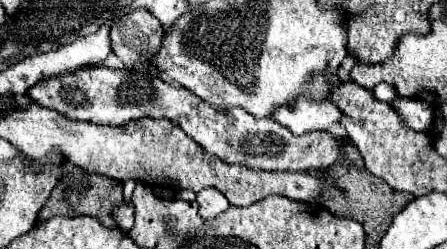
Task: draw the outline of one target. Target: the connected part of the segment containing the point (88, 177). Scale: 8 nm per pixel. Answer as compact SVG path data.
M70 166L68 172L66 172L66 176L62 176L62 180L58 182L58 186L52 190L48 202L38 212L38 224L44 224L52 216L82 216L82 214L86 214L86 216L98 218L106 228L116 228L116 220L112 218L112 210L116 206L120 206L120 202L124 202L122 182L116 182L112 178L98 176L94 172Z

